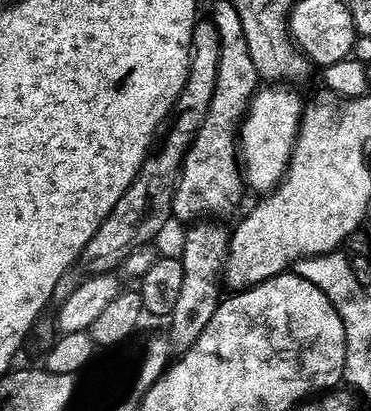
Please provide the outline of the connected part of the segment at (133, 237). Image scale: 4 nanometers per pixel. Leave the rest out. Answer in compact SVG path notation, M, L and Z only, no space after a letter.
M197 19L192 31L192 57L188 63L186 82L182 86L170 114L164 119L160 131L156 133L152 145L148 147L144 164L138 170L138 174L134 174L134 182L130 182L130 186L126 186L122 198L118 198L118 202L114 202L114 210L110 210L110 214L100 223L100 228L94 230L94 238L90 238L90 242L86 242L86 246L80 252L78 264L79 267L85 268L85 273L108 274L116 270L112 268L119 269L129 254L138 251L144 245L151 245L152 239L167 226L168 220L173 219L172 203L176 193L176 183L180 181L180 167L184 161L184 156L190 150L190 146L202 126L202 122L206 122L206 114L210 110L210 102L214 98L214 86L218 82L219 61L220 39L218 38L218 30L212 25L211 19Z

